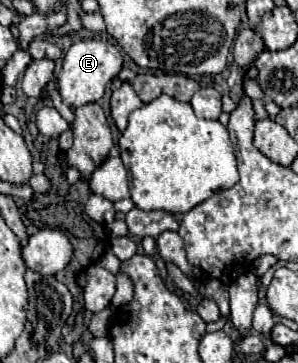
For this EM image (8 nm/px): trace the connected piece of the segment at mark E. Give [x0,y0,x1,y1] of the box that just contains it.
[59,40,123,108]

